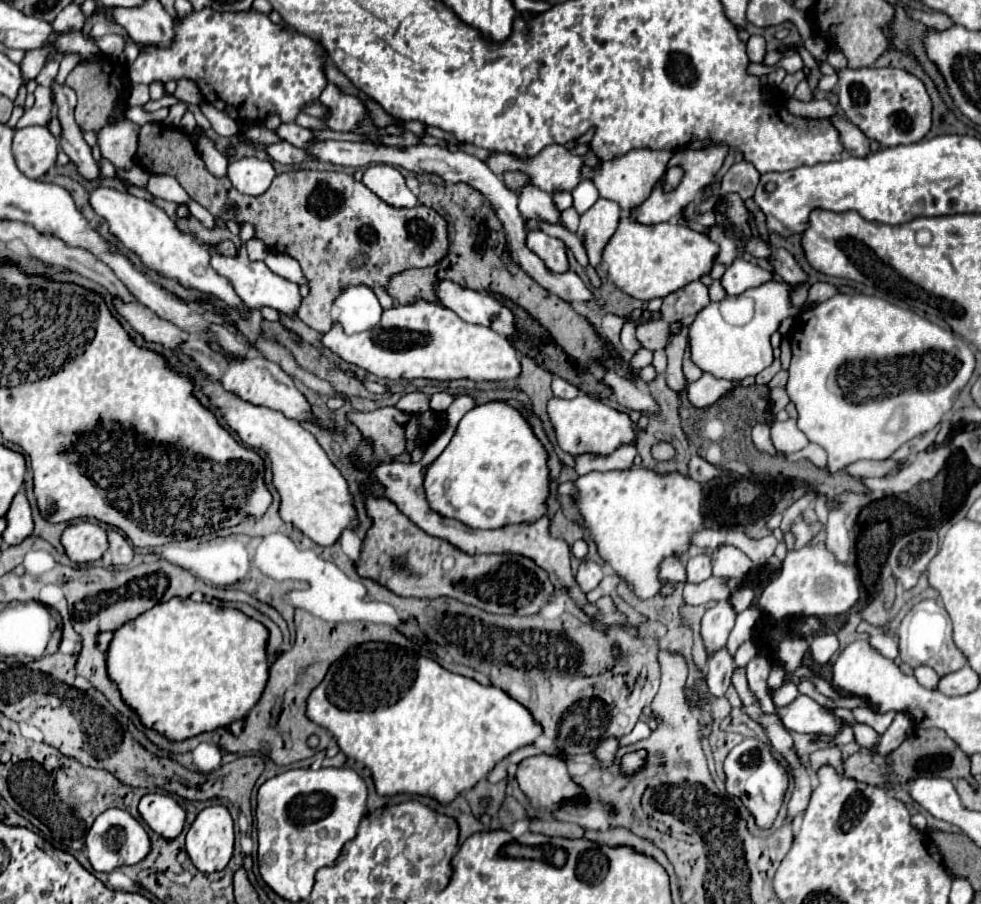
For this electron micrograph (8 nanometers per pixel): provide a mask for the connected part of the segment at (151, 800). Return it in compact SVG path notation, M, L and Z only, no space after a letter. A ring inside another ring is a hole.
M144 794L138 804L138 812L142 820L160 836L172 840L176 838L186 820L186 812L178 806L178 802L166 794Z

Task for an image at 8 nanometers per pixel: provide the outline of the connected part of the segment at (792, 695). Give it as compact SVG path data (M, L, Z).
M784 684L782 688L778 688L778 690L772 694L776 706L788 706L788 704L792 704L792 702L796 700L796 696L798 696L798 690L796 690L796 686L792 686L792 684Z

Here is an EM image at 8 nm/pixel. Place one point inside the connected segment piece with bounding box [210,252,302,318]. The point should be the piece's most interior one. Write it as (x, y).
(256, 284)

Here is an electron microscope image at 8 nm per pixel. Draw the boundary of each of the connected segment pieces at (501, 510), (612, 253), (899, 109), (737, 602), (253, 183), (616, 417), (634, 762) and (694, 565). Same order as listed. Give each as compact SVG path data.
M488 402L488 404L482 404L482 406L472 408L460 420L460 424L456 428L456 434L452 436L450 444L446 446L446 450L428 466L426 476L424 476L424 490L426 490L426 496L428 496L428 502L430 502L432 510L436 510L438 514L442 514L446 518L456 518L456 520L464 522L470 528L490 530L490 528L502 528L506 524L516 524L516 522L534 522L534 520L542 518L544 512L546 512L546 504L544 504L546 498L548 498L548 464L546 464L546 460L548 460L548 454L546 454L544 446L540 444L540 440L532 432L532 426L522 418L520 410L516 410L514 406L510 406L506 402Z
M624 216L602 250L602 262L608 266L610 280L620 290L638 300L652 300L664 298L692 280L698 280L702 274L708 274L716 254L718 246L710 238L682 224L660 222L644 226L632 216Z
M858 68L858 70L838 70L838 106L846 114L848 120L852 120L870 140L876 140L880 146L900 146L900 144L912 144L920 142L932 126L932 102L924 88L924 84L908 74L906 70L898 68Z
M744 587L731 595L731 602L736 613L744 611L754 599L754 591L750 587Z
M242 158L242 160L232 160L228 166L228 178L236 190L248 196L260 196L264 194L276 172L268 160L258 160L258 158Z
M578 394L572 400L564 398L550 398L546 404L548 418L554 426L556 440L560 448L572 456L592 452L592 454L610 454L622 444L634 444L634 432L632 432L632 422L626 414L606 406L598 398L592 398L588 394Z
M644 750L626 754L626 756L622 758L622 768L624 768L624 772L626 772L626 774L632 774L632 772L640 770L642 764L644 764L644 758L646 758L646 752L644 752Z
M698 554L686 562L686 570L688 570L688 582L690 584L704 582L712 576L712 560L706 554Z

